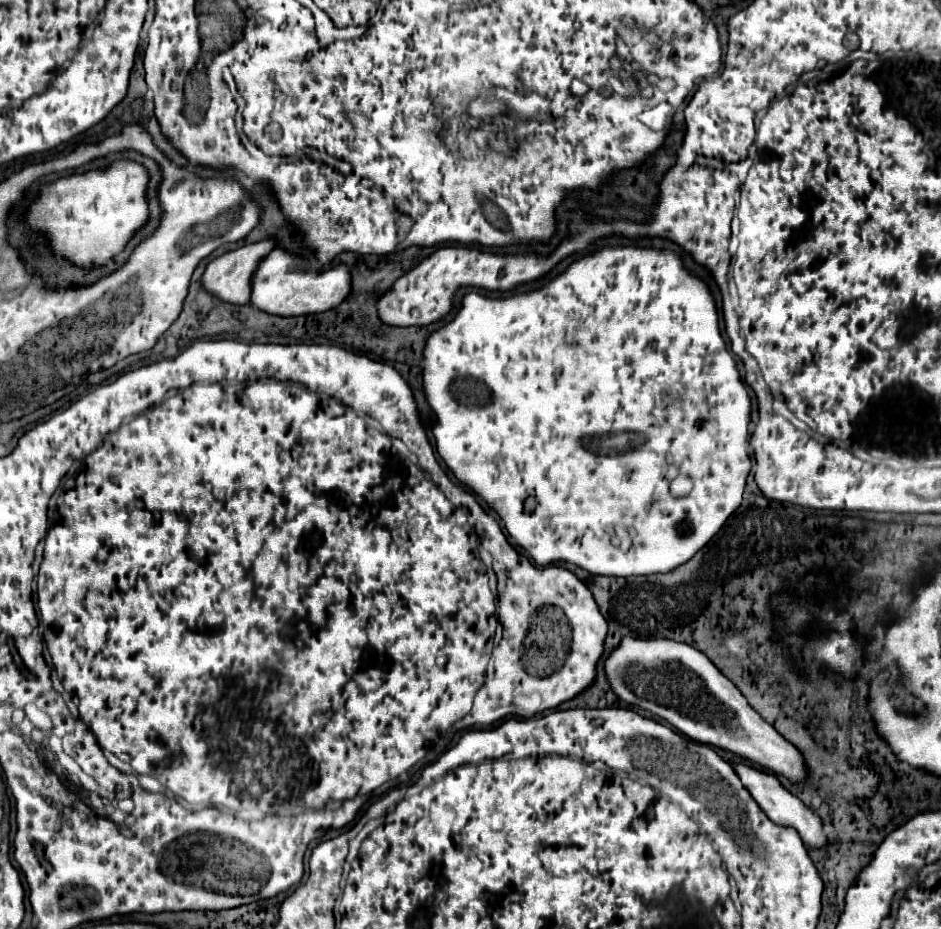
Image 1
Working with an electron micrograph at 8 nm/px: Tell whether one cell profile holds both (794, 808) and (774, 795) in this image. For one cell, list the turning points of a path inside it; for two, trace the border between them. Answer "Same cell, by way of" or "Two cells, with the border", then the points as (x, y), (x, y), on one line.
Same cell, by way of (784, 801)

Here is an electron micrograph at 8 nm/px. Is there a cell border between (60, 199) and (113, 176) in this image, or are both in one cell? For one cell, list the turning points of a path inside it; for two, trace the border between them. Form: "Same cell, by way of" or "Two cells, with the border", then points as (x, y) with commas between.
Same cell, by way of (88, 198)

